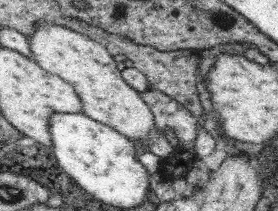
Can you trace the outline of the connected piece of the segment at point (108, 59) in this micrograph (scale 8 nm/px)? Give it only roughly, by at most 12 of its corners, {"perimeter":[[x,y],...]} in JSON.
{"perimeter":[[42,19],[25,38],[87,117],[163,161],[176,149],[104,44]]}

